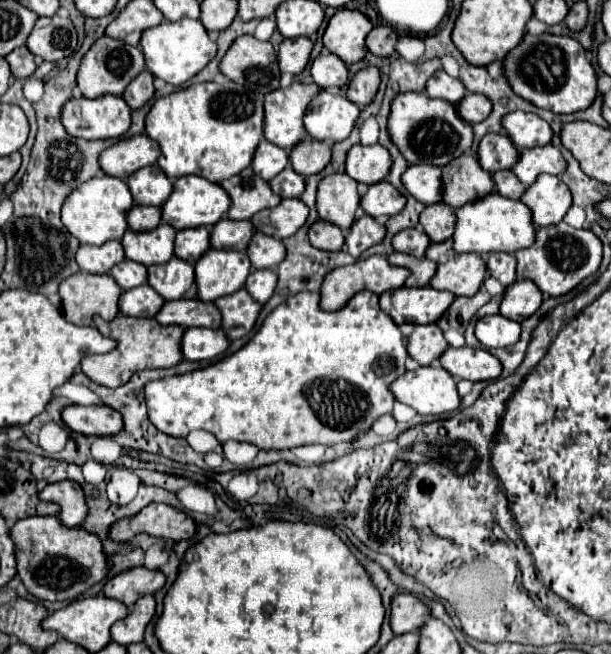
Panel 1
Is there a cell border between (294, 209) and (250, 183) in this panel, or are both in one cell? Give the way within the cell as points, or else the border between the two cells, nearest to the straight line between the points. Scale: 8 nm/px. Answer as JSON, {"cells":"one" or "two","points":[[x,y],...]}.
{"cells":"two","points":[[251,221],[251,218],[257,212],[273,208],[282,199]]}

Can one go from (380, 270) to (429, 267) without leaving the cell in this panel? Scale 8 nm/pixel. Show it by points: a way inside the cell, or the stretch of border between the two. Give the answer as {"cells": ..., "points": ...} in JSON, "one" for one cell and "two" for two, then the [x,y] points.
{"cells":"two","points":[[386,257],[389,264],[392,264],[393,266],[407,268],[407,270],[410,272],[410,276],[407,278],[407,280],[405,280],[405,285]]}

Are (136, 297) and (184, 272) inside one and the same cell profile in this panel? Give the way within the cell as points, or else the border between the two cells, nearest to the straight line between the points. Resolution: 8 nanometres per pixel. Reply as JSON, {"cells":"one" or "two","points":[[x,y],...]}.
{"cells":"two","points":[[146,283],[149,283],[149,286],[166,301]]}

